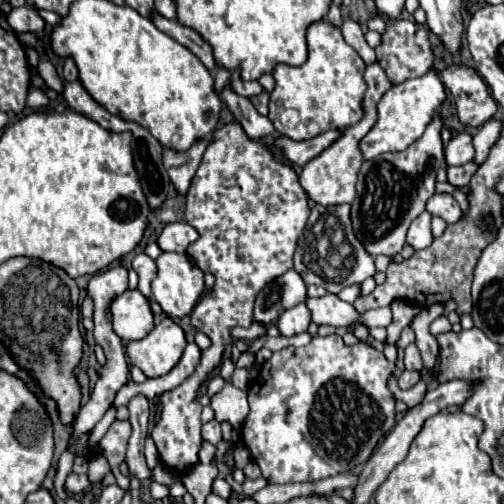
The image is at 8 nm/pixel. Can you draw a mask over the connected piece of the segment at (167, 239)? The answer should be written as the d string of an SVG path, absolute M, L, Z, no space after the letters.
M186 221L180 223L168 223L160 237L158 237L158 247L162 251L176 251L176 253L184 253L186 247L190 243L194 243L198 239L198 231L194 227L190 227Z

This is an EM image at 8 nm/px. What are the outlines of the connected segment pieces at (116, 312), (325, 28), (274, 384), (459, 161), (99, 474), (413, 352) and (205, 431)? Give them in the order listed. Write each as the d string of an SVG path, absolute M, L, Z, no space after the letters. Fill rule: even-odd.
M128 289L112 303L112 325L124 341L142 339L154 327L154 313L148 297L138 289Z
M326 19L316 21L308 27L308 61L300 67L290 67L290 65L276 65L272 75L276 81L276 87L272 91L272 101L270 101L270 113L268 119L274 123L276 131L284 137L290 137L294 141L304 141L304 139L312 139L324 131L330 129L346 129L356 125L362 117L364 117L364 109L362 109L362 99L364 99L364 91L366 91L366 83L362 79L364 75L364 61L360 59L360 55L344 41L340 29L336 29L334 25L330 25ZM284 109L296 109L300 115L300 123L296 127L284 127L280 123L280 113Z
M314 335L314 339L304 347L286 347L276 351L262 365L258 379L250 385L250 413L242 425L242 441L250 449L252 461L260 467L262 477L272 483L318 481L366 463L380 437L386 437L396 423L396 399L388 389L388 377L394 369L394 363L386 361L386 357L368 343L348 347L338 335Z
M458 133L450 139L450 143L444 147L446 163L448 165L464 165L474 159L474 145L470 133Z
M98 455L96 459L90 461L90 465L88 465L90 481L100 481L106 473L110 473L110 467L108 467L108 463L106 463L106 459L102 455Z
M414 343L406 347L404 365L406 365L406 369L416 369L416 371L422 369L422 357L420 357L420 351L418 351L418 347Z
M216 419L208 421L202 425L202 439L212 443L212 445L218 445L222 441L222 431L220 431L220 423Z

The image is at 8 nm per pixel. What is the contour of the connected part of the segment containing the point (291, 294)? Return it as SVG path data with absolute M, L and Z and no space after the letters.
M290 269L260 291L254 303L254 321L268 325L276 321L282 311L302 301L306 301L306 283L294 269Z

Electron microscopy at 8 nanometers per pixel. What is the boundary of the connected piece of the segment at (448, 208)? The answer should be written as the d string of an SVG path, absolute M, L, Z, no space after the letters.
M436 193L428 199L428 205L426 205L426 211L430 215L438 215L442 217L446 223L456 223L460 217L462 217L462 209L460 205L456 203L456 199L448 193Z

